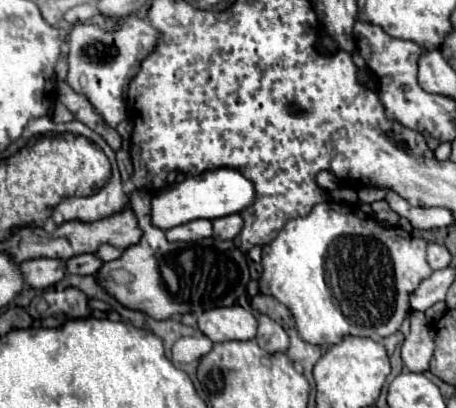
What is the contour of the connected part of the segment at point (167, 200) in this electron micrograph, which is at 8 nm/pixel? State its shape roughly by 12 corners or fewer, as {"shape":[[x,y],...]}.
{"shape":[[236,169],[186,177],[152,197],[154,227],[240,213],[254,201]]}

